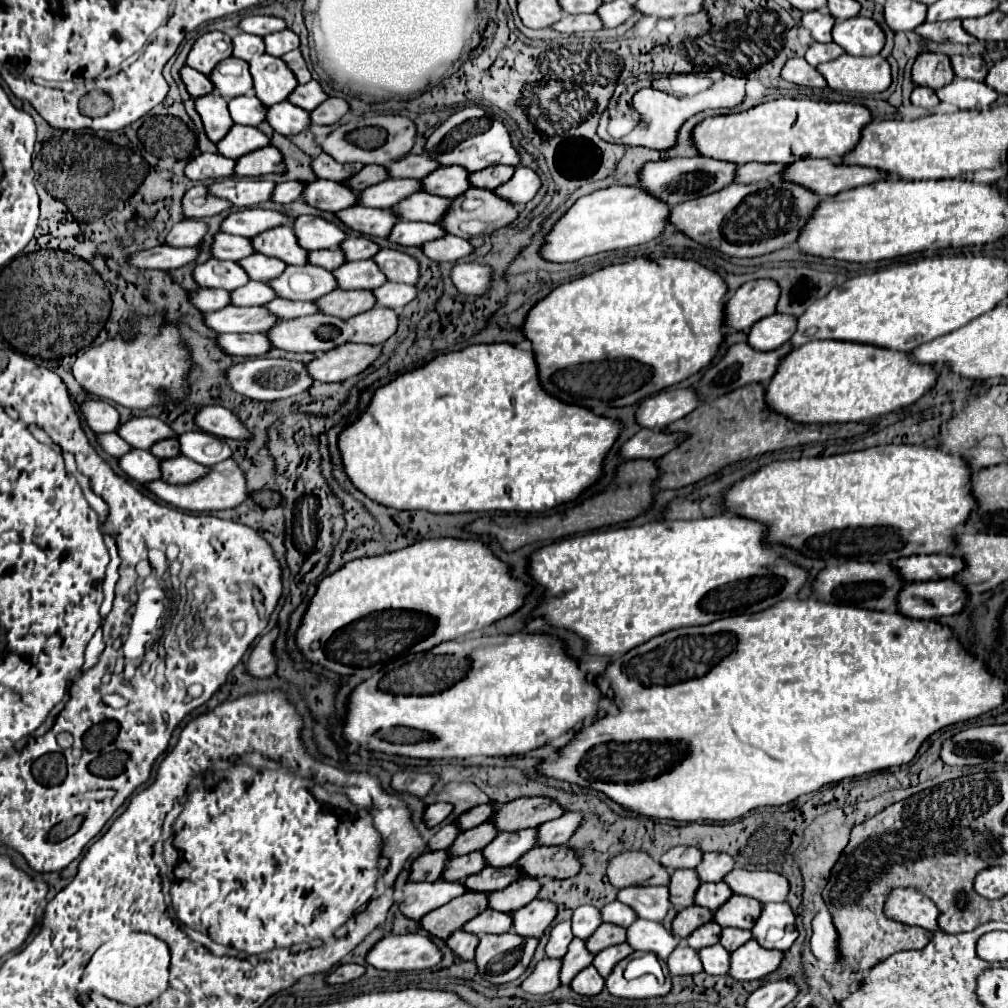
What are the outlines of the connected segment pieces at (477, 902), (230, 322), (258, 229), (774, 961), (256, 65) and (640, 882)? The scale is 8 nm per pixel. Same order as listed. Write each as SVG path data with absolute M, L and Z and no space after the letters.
M465 892L461 898L453 898L453 902L447 902L445 906L425 914L421 918L421 926L427 932L447 940L453 930L463 928L485 908L489 908L489 898L485 892Z
M227 306L225 310L207 314L205 322L209 328L213 328L219 334L225 334L225 332L263 332L267 334L281 320L275 314L271 314L265 306L251 306L251 308Z
M245 208L245 210L233 210L221 224L223 232L229 234L237 234L237 236L245 236L245 238L255 238L257 234L277 228L277 226L285 226L285 224L293 224L295 220L275 212L275 210L263 210L263 208Z
M755 938L745 942L741 950L731 954L731 968L729 974L735 980L759 980L779 968L783 962L781 950L767 950Z
M263 54L261 58L255 58L249 64L255 94L265 106L285 102L289 94L299 86L295 74L289 70L289 66L285 66L285 62L281 62L281 58Z
M623 852L609 862L609 882L615 888L669 884L671 874L647 852Z

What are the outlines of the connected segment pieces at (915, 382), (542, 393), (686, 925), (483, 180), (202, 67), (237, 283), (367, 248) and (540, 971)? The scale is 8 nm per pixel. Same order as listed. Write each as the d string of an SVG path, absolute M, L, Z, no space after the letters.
M817 340L803 344L787 354L771 384L767 386L767 402L779 414L807 424L833 422L865 422L881 418L893 410L915 404L937 382L937 368L917 364L911 352L869 346L861 342Z
M509 342L499 344L477 344L467 346L457 352L441 354L433 358L423 368L417 368L413 372L407 372L387 386L379 388L367 406L367 410L361 414L361 418L347 426L339 436L339 448L345 464L345 472L351 478L351 482L371 500L391 506L395 510L427 510L435 514L455 514L455 512L489 512L489 510L501 510L501 512L545 512L553 510L561 504L577 500L583 492L587 492L591 486L595 486L603 476L603 462L609 454L611 446L621 436L625 424L617 418L605 418L597 416L593 410L569 404L559 400L557 396L551 396L539 382L539 368L535 354L531 350L521 350Z
M695 904L677 914L677 918L673 920L673 932L687 938L693 930L697 930L699 926L703 926L707 922L713 922L713 912L709 908Z
M491 166L491 168L485 168L477 174L471 174L469 182L471 182L471 186L477 186L477 188L495 190L495 188L503 186L505 182L509 182L513 172L515 172L513 166Z
M207 32L207 34L203 34L201 38L197 38L197 42L193 44L193 48L191 48L191 52L189 52L187 64L189 64L191 68L195 68L197 72L209 76L209 74L213 72L213 68L215 68L221 60L229 58L231 52L233 52L233 44L231 44L231 42L229 42L229 48L227 48L225 52L219 52L219 50L215 48L215 42L217 42L217 40L223 40L223 38L225 38L223 32Z
M217 258L199 264L193 272L193 278L203 288L223 288L223 290L237 290L249 282L247 272L237 262L223 262Z
M351 236L341 244L341 248L345 250L345 258L349 260L369 260L381 250L373 240L365 236Z
M543 958L521 988L529 994L549 994L557 990L561 986L561 962L561 958Z

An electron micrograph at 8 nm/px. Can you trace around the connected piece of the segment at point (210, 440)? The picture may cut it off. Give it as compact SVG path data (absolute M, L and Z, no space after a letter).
M195 430L195 432L185 432L179 436L179 444L181 444L181 454L191 458L197 464L203 466L215 466L227 458L231 458L231 448L217 436L203 432L203 430Z

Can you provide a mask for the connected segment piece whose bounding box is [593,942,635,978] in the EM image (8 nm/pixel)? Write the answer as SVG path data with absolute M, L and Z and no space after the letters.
M625 942L625 944L617 944L617 946L609 946L609 948L601 950L601 952L595 956L593 966L603 974L603 978L607 978L607 976L611 974L613 966L615 966L619 960L627 958L629 954L633 954L633 952L635 952L635 950L633 950L627 942Z

